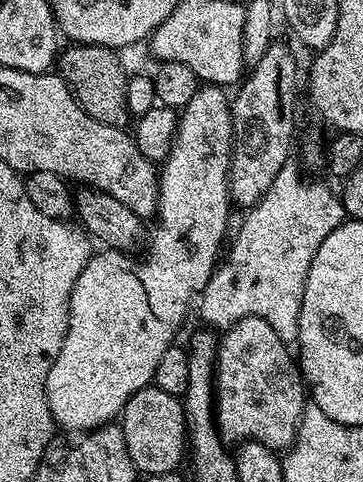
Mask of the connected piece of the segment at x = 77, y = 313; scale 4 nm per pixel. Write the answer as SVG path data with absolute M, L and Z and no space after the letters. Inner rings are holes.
M205 85L180 110L173 146L159 169L161 197L155 214L157 226L154 229L152 226L147 241L149 261L136 261L133 258L136 256L119 249L102 248L101 253L90 256L87 267L75 279L69 300L69 330L55 363L51 363L45 388L53 424L58 430L84 435L110 424L120 418L135 391L153 384L159 358L178 340L177 328L184 323L189 304L192 301L194 304L195 295L204 289L219 264L231 212L229 164L233 154L233 110L230 94L225 93L228 92L224 88Z

